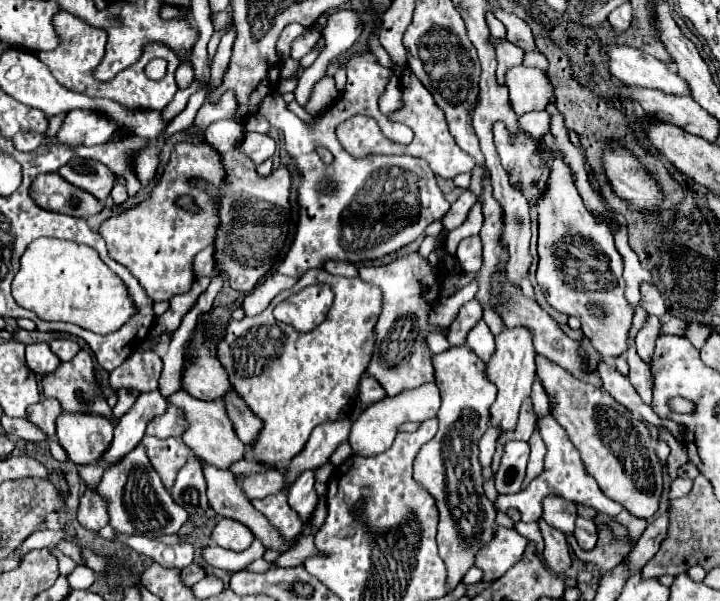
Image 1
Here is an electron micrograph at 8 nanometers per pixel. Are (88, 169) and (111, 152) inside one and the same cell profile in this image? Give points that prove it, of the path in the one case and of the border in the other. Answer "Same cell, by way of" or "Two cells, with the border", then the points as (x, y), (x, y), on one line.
Two cells, with the border (74, 157), (95, 159), (97, 162), (102, 162), (107, 165), (111, 172), (114, 172), (116, 177)

